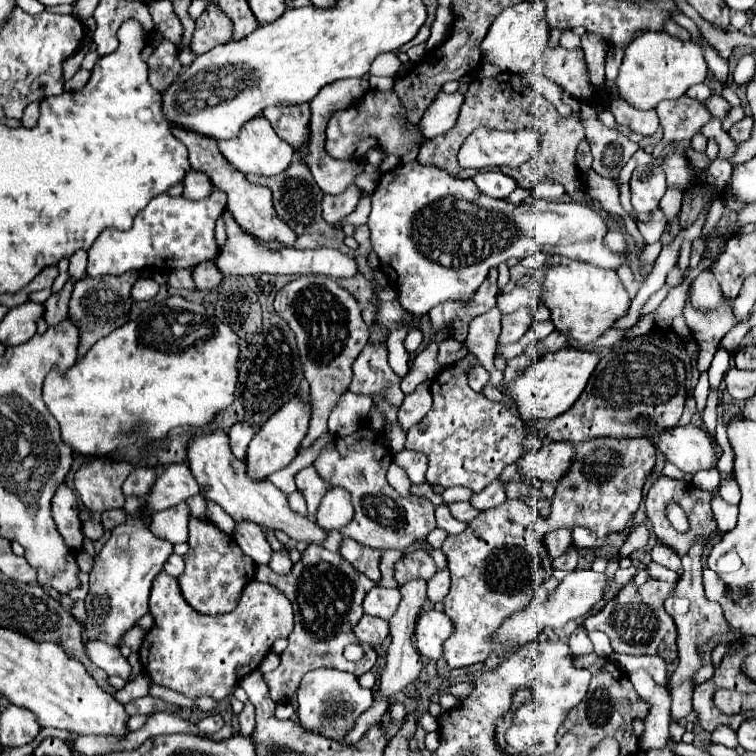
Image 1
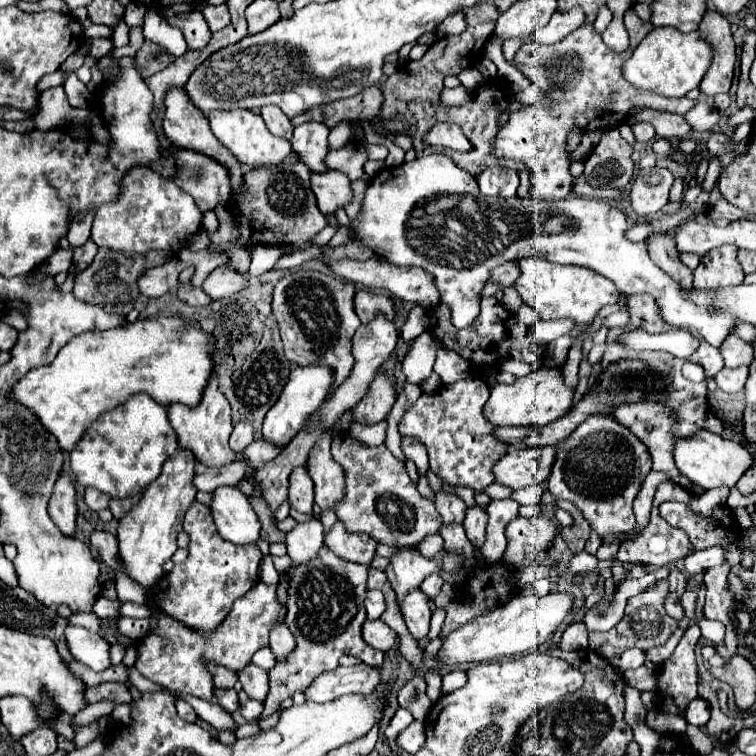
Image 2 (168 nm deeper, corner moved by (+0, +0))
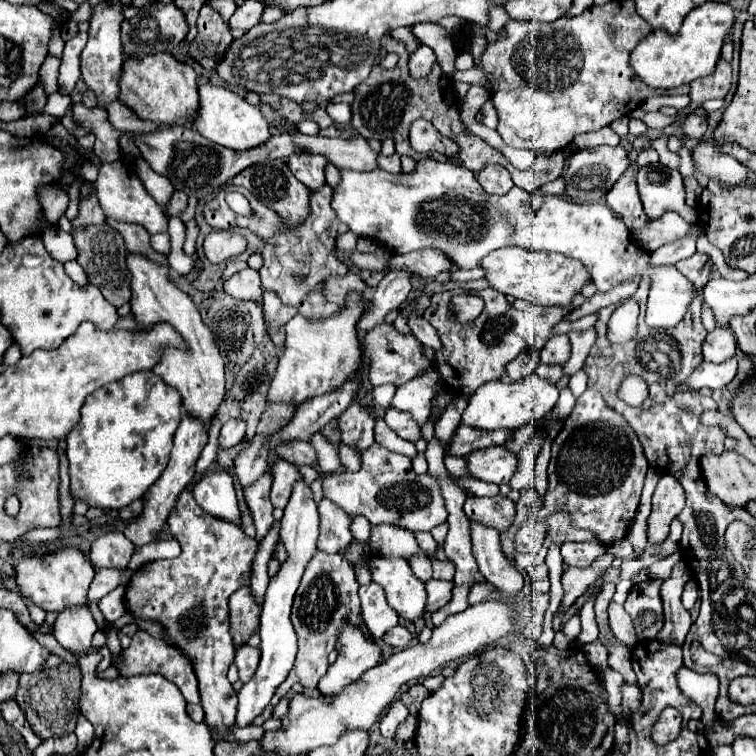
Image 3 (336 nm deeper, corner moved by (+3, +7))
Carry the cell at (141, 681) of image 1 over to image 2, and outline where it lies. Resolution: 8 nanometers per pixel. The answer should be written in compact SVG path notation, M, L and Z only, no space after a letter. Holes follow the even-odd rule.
M103 700L95 704L87 705L80 713L76 714L72 719L71 726L87 726L95 722L104 715L112 713L115 703L109 700Z

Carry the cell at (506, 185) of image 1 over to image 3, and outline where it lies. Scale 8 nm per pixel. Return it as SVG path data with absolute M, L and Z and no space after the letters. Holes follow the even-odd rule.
M489 164L485 166L479 174L477 174L477 182L483 186L483 190L487 194L507 194L513 188L513 180L509 176L509 172L499 166L499 164Z

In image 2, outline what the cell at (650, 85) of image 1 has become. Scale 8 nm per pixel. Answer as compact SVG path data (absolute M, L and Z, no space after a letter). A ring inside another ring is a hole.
M674 27L652 29L632 57L624 63L622 75L640 91L658 93L664 97L684 97L690 89L696 89L710 65L710 45L704 41L700 31L682 33Z

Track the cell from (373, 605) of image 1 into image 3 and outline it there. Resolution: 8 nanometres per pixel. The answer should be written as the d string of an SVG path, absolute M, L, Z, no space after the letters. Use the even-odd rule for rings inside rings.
M375 582L361 586L359 598L361 598L361 610L363 610L363 620L367 624L367 630L377 642L381 642L383 634L399 624L399 616L387 604L383 588Z

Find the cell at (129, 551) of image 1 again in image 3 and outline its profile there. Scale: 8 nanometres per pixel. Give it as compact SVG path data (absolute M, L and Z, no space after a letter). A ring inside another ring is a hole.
M183 414L181 424L179 424L179 428L177 428L177 432L173 436L173 450L171 450L171 460L169 460L167 468L163 470L159 480L145 494L145 498L143 498L143 504L145 504L143 514L139 514L139 518L135 522L131 522L123 532L133 544L143 546L147 542L153 542L155 534L165 530L167 518L175 508L177 496L185 490L185 486L191 482L191 478L195 474L195 462L197 462L201 450L205 448L205 444L207 444L207 428L203 428L203 424L199 424L199 420L191 420L191 416Z

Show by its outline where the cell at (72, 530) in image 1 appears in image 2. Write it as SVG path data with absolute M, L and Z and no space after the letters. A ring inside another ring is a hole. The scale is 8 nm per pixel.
M62 473L56 481L48 503L48 513L64 535L72 537L76 533L76 491L70 475Z

